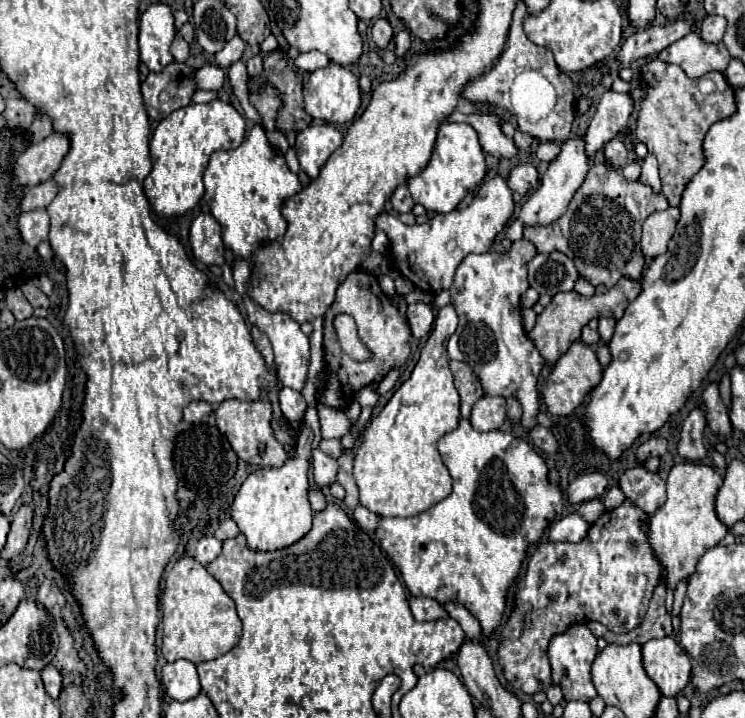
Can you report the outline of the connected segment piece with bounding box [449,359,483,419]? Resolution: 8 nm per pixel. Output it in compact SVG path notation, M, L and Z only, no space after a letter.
M449 361L449 367L453 371L453 379L455 379L455 387L461 395L461 417L469 417L471 407L477 399L483 397L483 387L477 379L477 375L473 373L473 369L467 363L461 361Z

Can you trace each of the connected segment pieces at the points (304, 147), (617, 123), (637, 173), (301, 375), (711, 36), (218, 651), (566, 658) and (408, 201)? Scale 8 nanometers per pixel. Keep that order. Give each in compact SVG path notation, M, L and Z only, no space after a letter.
M311 125L297 133L295 151L301 169L315 179L329 155L341 147L343 135L333 125Z
M609 89L599 105L597 105L597 113L585 133L585 151L587 155L595 155L597 149L601 149L607 141L611 141L621 127L627 127L627 121L633 113L635 101L631 97L631 93L617 93L613 89Z
M635 159L633 163L627 163L627 165L621 169L621 175L623 175L627 181L639 181L639 177L641 177L641 161Z
M287 313L267 315L271 323L259 329L267 333L273 345L279 381L283 387L303 393L309 369L309 337L301 331L299 323L291 315Z
M707 15L701 23L701 37L709 43L719 43L723 39L727 21L719 15Z
M181 557L167 573L159 607L161 607L161 655L167 663L173 663L177 659L189 659L195 665L213 661L231 651L241 637L241 621L235 611L235 603L225 595L223 587L215 581L215 577L193 557Z
M571 625L565 633L555 635L549 643L549 663L553 669L553 683L563 689L567 701L591 701L597 697L597 691L591 683L591 663L597 657L597 639L587 629L587 625Z
M401 183L397 189L395 189L395 193L391 195L391 205L393 205L393 209L395 211L399 211L399 213L409 213L411 209L413 209L413 199L411 199L411 195L409 195L409 189L407 189L407 183Z

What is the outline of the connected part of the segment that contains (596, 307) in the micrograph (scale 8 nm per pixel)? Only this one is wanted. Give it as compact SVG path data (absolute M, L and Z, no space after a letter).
M621 279L617 285L613 285L607 293L603 295L593 295L593 297L583 297L577 291L567 291L567 293L557 293L551 303L545 307L545 311L541 315L537 315L537 325L533 327L533 331L529 333L529 337L533 339L535 347L539 349L539 353L543 355L543 359L553 365L567 349L573 341L577 341L581 337L581 329L591 321L591 319L599 319L599 317L613 317L619 319L625 311L625 307L641 293L641 283L635 279Z

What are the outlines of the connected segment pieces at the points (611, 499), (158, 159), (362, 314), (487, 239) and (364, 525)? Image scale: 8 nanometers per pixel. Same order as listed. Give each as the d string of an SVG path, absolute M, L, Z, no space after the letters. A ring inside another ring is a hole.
M615 485L615 487L611 487L607 493L605 493L605 499L603 499L603 505L607 507L607 509L615 509L617 505L621 505L625 501L625 493L621 491L621 487L619 485Z
M213 99L203 105L187 105L165 117L151 139L153 171L145 179L145 195L153 213L175 217L193 209L203 197L203 173L211 153L219 149L237 149L245 139L245 119L233 105Z
M365 271L351 273L339 285L337 295L335 295L335 303L325 313L323 345L325 345L325 363L327 363L327 369L329 369L329 379L327 379L327 383L321 391L323 401L329 407L345 409L355 391L359 391L361 387L365 387L371 381L381 381L391 369L399 369L399 367L405 365L405 361L411 353L411 339L413 337L411 337L411 331L409 331L409 325L405 323L405 319L401 317L397 307L389 301L389 297L381 291L377 277L371 275L371 273L365 273ZM341 313L347 313L355 319L361 343L373 353L371 359L355 361L341 349L337 333L335 333L335 325L333 325L335 317L341 315Z
M493 177L481 185L475 199L465 209L455 209L447 215L435 215L423 225L405 225L389 213L381 213L375 221L377 229L385 231L391 241L391 257L397 271L407 277L417 289L437 295L449 289L455 269L469 253L489 253L497 233L513 215L513 197L505 179Z
M357 507L355 511L353 511L353 519L359 523L359 527L361 529L365 529L367 533L375 533L377 531L377 523L379 523L379 517L373 513L373 511L369 511L369 509L365 509L365 507Z

